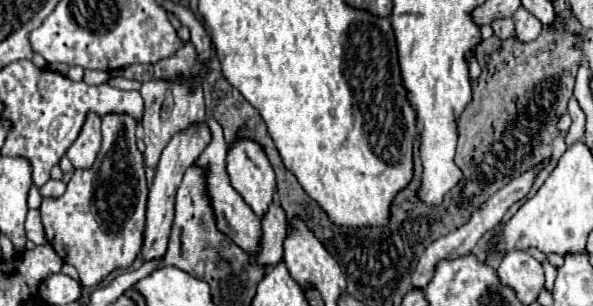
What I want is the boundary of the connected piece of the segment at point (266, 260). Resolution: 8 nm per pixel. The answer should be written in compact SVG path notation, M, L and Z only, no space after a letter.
M275 200L269 212L261 220L263 224L263 240L261 240L261 254L255 258L259 264L277 264L283 256L283 240L287 238L287 218L281 204Z

